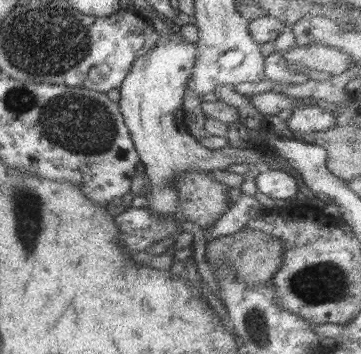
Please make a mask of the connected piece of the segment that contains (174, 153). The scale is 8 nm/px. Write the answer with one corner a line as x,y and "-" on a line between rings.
173,26
172,33
173,35
170,37
159,35
159,40
157,40
157,44
151,48
151,51
147,52
145,55
140,55
135,60
135,63
131,66
130,72
119,88
121,98
118,104
120,112
124,117
123,123
128,127
132,142
140,157
140,163
143,163
145,166
144,172
147,178
149,178
149,182
151,182
150,191
146,195
148,202
145,208
153,213
158,213
160,217
170,217
170,219
174,219
176,223
180,223
180,228
176,231
175,235
171,235
177,239
177,236
182,233
185,228
189,228
189,223
186,217
180,212
178,206
178,191
173,189
173,185
171,185
171,182
173,182
175,178
179,178
179,175
182,175
184,171
195,171
196,169
209,171
221,169
225,171
229,164
247,165
248,163
260,164
266,168
270,163
274,163
273,167
275,167
276,162
271,159
263,159
257,152
249,148
240,149
228,145
221,149
208,149
193,135
185,131
179,131
175,124
175,111
182,108
183,95
185,95
185,88
191,77
198,52
196,45
189,43
189,41
183,38
178,28

